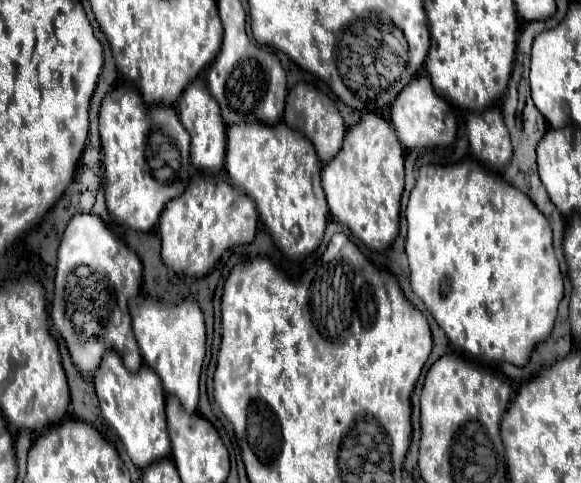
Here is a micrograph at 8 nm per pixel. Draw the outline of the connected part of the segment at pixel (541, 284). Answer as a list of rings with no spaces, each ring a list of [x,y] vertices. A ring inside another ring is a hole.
[[[475,160],[459,162],[453,168],[423,166],[411,190],[405,216],[405,252],[411,262],[411,290],[433,314],[449,344],[479,360],[499,360],[523,368],[535,346],[549,338],[557,304],[563,298],[563,278],[545,216],[527,194]]]

